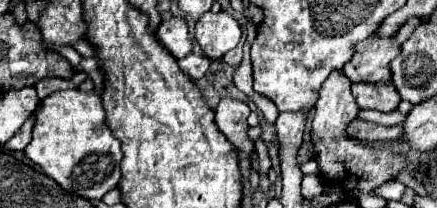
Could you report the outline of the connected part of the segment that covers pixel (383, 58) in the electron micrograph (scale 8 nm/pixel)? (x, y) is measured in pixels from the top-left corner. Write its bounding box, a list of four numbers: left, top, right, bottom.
[343,17,421,83]

